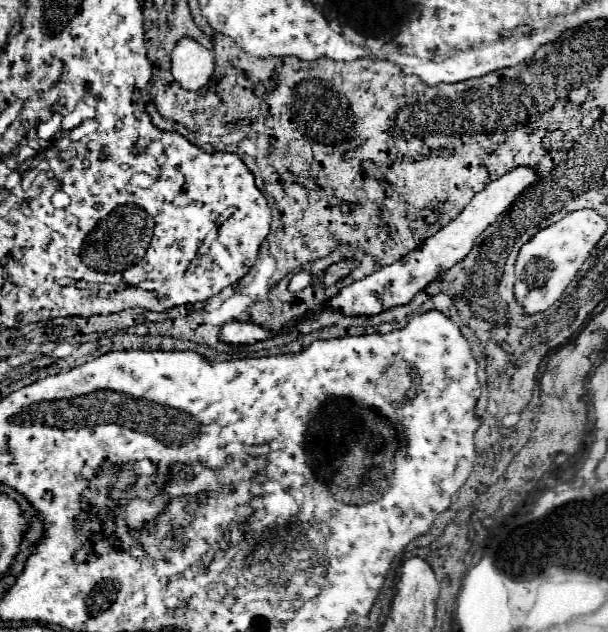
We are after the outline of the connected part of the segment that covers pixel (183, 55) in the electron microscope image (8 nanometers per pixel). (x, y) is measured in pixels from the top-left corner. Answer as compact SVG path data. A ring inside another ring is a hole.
M181 38L171 54L173 78L185 90L199 90L213 76L213 52L193 38Z

